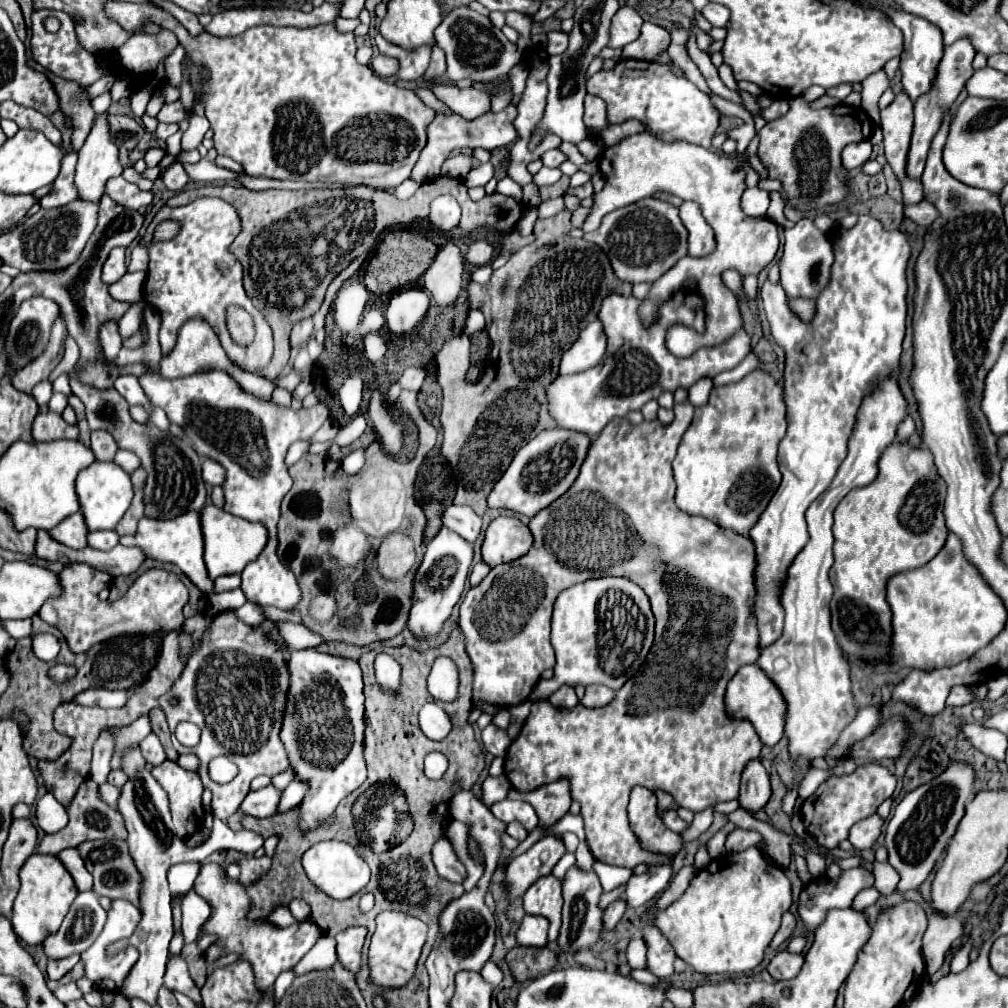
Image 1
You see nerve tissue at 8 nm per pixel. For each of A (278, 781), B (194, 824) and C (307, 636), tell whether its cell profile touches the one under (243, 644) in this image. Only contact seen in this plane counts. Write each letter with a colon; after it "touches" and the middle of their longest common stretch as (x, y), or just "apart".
A: touches (280, 772)
B: touches (200, 779)
C: touches (287, 643)

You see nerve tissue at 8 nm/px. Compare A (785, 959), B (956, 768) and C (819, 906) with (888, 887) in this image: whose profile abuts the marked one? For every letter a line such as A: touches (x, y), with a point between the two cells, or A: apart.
A: apart
B: touches (897, 874)
C: touches (873, 876)

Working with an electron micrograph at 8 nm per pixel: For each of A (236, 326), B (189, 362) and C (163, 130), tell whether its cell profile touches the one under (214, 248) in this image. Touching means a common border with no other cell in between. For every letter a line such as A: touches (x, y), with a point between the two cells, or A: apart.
A: touches (229, 331)
B: touches (213, 332)
C: apart

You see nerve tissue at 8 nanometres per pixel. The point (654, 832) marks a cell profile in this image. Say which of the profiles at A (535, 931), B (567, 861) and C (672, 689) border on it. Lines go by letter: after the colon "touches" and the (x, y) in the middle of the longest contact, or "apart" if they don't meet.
A: apart
B: apart
C: touches (632, 828)

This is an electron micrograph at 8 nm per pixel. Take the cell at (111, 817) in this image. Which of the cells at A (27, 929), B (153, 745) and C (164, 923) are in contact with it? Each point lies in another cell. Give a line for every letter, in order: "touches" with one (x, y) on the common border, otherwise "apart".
A: touches (46, 853)
B: apart
C: touches (123, 822)

